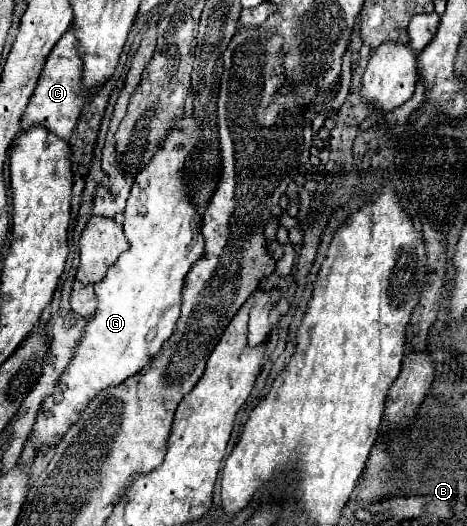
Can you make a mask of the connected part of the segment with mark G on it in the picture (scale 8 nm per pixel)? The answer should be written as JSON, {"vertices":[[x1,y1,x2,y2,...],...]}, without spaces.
{"vertices":[[187,115,177,121,161,151,157,151,157,155,151,159,153,163,141,169,135,177,123,223,129,251,125,251,113,263,113,267,109,267,103,281,97,283,97,311,87,321,83,337,77,343,71,361,59,375,53,393,37,411,25,443,33,451,33,457,41,449,55,447,101,389,119,385,147,367,169,335,173,335,181,313,183,279,205,251,201,217,185,197,187,185,181,175,181,169,185,167,185,161,189,159,197,141,197,119]]}

